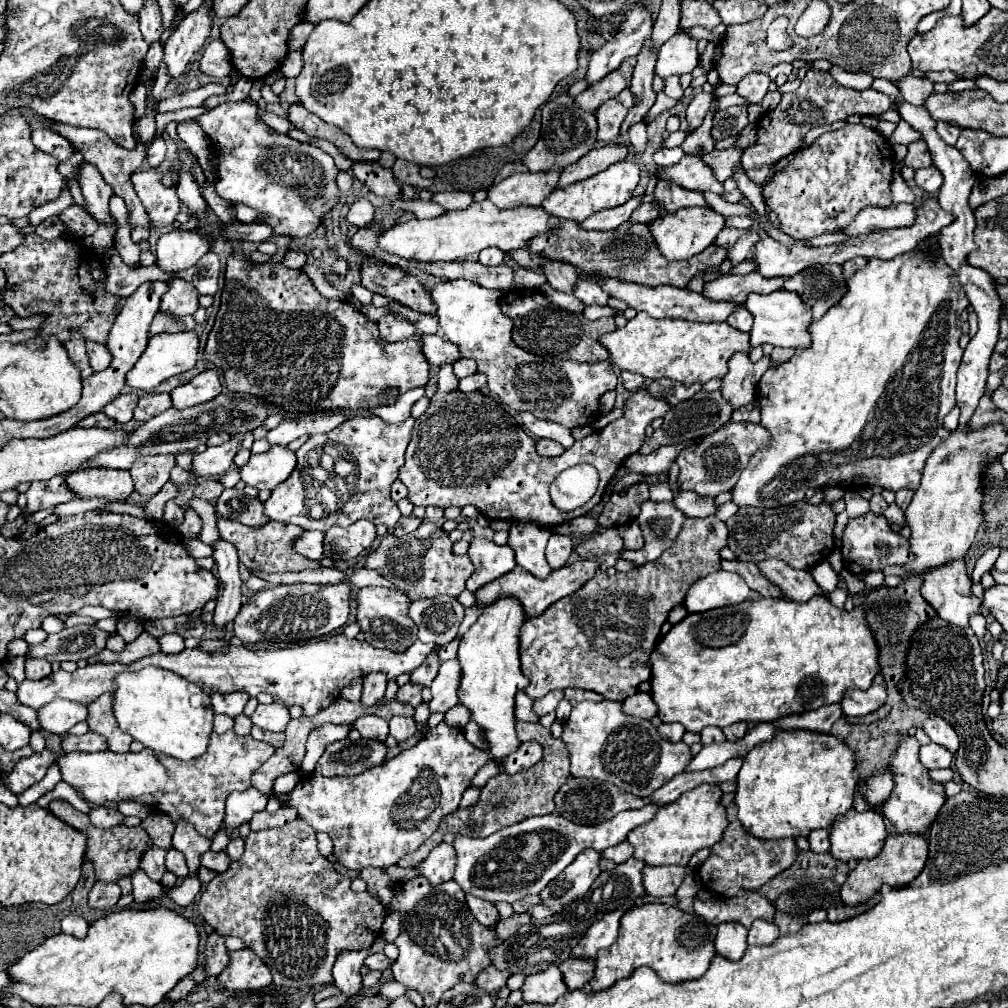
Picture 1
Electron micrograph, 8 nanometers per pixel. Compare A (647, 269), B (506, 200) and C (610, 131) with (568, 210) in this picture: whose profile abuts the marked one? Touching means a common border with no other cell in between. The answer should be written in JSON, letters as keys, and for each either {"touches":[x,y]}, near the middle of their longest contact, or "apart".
{"A":{"touches":[569,219]},"B":{"touches":[547,195]},"C":"apart"}

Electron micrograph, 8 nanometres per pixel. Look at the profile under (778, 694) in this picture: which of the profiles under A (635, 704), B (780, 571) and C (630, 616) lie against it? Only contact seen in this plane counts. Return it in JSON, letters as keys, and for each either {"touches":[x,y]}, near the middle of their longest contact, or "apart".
{"A":{"touches":[655,702]},"B":{"touches":[800,601]},"C":{"touches":[650,655]}}

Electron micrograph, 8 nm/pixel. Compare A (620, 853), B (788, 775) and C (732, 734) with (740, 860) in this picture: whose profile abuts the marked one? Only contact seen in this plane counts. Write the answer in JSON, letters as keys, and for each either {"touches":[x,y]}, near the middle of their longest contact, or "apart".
{"A":"apart","B":{"touches":[752,833]},"C":"apart"}

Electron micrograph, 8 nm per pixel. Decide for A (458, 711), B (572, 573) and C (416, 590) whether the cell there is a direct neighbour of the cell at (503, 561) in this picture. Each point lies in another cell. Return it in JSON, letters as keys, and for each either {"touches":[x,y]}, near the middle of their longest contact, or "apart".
{"A":"apart","B":{"touches":[495,579]},"C":{"touches":[472,570]}}

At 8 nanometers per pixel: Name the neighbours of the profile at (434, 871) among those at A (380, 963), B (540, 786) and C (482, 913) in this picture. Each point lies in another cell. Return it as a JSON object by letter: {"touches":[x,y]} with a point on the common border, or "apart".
{"A":"apart","B":{"touches":[429,854]},"C":"apart"}

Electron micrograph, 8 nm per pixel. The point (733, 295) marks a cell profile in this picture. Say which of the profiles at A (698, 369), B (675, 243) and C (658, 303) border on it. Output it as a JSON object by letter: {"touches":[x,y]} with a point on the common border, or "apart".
{"A":"apart","B":"apart","C":{"touches":[719,300]}}

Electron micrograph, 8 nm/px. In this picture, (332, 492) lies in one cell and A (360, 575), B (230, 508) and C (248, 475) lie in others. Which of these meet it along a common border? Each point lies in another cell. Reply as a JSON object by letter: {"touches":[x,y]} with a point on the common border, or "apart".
{"A":"apart","B":{"touches":[265,513]},"C":{"touches":[289,474]}}

